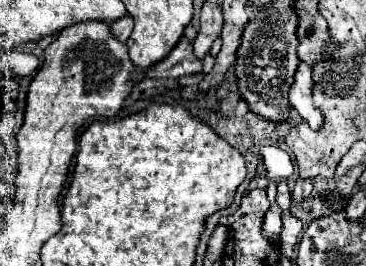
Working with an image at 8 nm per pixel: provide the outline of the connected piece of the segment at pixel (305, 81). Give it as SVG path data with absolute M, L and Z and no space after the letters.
M299 62L297 74L293 76L293 86L289 88L289 102L299 112L299 116L317 130L323 124L323 114L311 102L311 84L311 66Z

